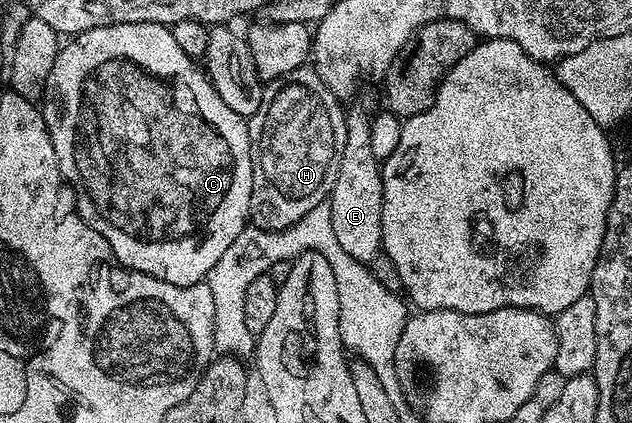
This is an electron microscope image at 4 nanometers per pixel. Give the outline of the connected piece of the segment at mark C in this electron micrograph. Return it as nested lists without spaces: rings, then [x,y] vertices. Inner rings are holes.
[[[114,24],[97,30],[82,32],[59,49],[59,57],[53,62],[53,70],[47,79],[46,91],[41,101],[41,111],[53,142],[53,150],[59,159],[63,178],[75,194],[75,211],[79,217],[113,250],[120,264],[135,272],[144,272],[153,278],[173,282],[173,286],[188,288],[201,284],[210,276],[213,266],[233,246],[233,242],[248,227],[251,216],[251,191],[257,183],[257,168],[253,163],[253,136],[247,133],[248,121],[239,116],[221,100],[215,85],[206,71],[181,46],[177,46],[170,27],[166,24]]]

